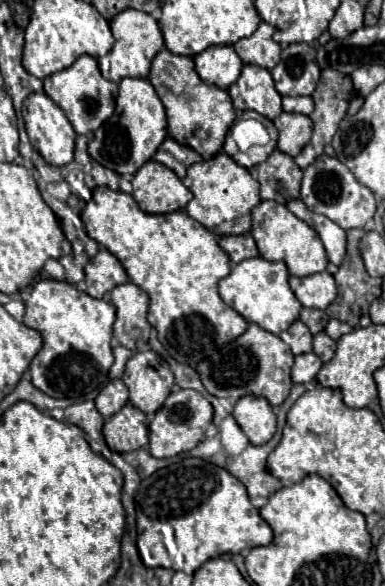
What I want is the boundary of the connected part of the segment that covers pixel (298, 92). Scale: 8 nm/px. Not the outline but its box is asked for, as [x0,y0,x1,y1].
[271,44,319,96]

